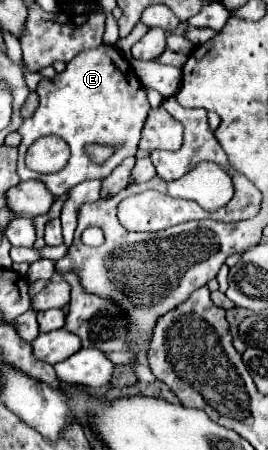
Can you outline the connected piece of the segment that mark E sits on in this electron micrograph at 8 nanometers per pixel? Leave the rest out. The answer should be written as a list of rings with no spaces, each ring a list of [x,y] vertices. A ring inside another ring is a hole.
[[[104,43],[92,49],[84,49],[66,65],[64,73],[38,85],[36,93],[40,97],[40,105],[36,113],[30,119],[24,119],[22,127],[18,129],[18,133],[22,135],[22,143],[18,147],[18,175],[22,181],[38,179],[48,185],[54,197],[58,197],[86,179],[104,179],[126,157],[136,155],[140,131],[150,105],[140,79],[116,51],[118,49],[114,45]],[[48,135],[56,135],[68,143],[70,159],[60,173],[40,175],[26,167],[24,157],[28,147],[36,139]],[[86,145],[112,145],[114,153],[104,163],[94,163],[86,153]]]

